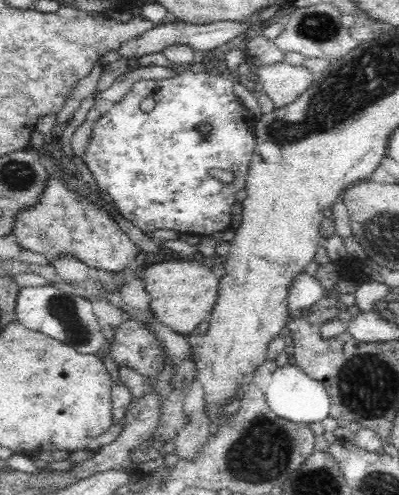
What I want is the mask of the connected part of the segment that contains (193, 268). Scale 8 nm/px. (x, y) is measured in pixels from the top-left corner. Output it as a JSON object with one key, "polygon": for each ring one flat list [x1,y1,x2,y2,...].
{"polygon":[[162,261,149,266,143,275,146,292,152,297,150,308,156,318,178,334,188,336,200,322,207,321,214,308,219,280,214,278,214,269,202,266,198,261]]}

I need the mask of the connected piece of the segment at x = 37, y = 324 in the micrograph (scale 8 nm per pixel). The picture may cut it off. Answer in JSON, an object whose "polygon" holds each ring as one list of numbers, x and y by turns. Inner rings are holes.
{"polygon":[[48,283,44,286,20,289,15,304,15,313,17,320,28,330,70,345,80,354,96,355,104,345,105,337,100,330,101,324,94,314,92,303,86,296,76,295,66,286,54,287]]}

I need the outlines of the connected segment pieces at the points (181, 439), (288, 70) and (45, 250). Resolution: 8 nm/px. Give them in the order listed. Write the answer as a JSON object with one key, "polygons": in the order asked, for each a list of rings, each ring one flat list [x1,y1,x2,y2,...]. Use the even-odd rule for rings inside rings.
{"polygons":[[[203,409,202,412,194,413,191,421,187,421,185,427,177,432,173,443,178,460,193,461,210,436,208,426,210,419]],[[288,62,258,68,262,92,274,103,274,109,296,102,313,84,315,75,304,65,294,67]],[[48,174,46,183,34,205,14,214,10,234,20,250,42,254,48,264,53,264,64,255,70,255,87,264,90,269,120,272,133,267,139,249,107,211,72,191,68,183,55,174]]]}

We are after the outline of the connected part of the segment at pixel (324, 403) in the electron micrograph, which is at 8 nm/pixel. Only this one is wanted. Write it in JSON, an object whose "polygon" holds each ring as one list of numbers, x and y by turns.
{"polygon":[[288,364,278,367,273,372,271,381,266,388,265,401,270,410,279,418,305,425,312,424,312,422,322,422,329,416,331,404,325,386,321,382,310,378,297,365]]}

